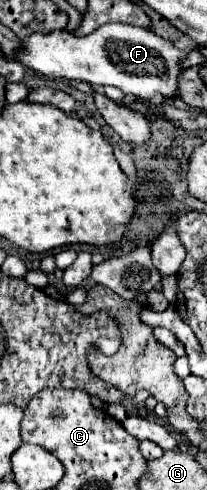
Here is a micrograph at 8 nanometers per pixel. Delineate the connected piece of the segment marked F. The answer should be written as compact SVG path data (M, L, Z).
M109 23L99 29L95 29L87 37L77 37L67 31L53 31L49 35L35 33L23 41L23 47L17 49L17 59L29 67L35 69L37 73L51 77L51 79L77 79L91 83L95 87L105 87L113 85L121 89L125 95L133 95L137 101L153 99L155 95L161 95L165 101L171 101L173 97L179 95L179 77L185 71L181 61L187 57L183 49L177 49L171 41L155 35L149 29L135 27L135 25L125 25L125 23Z

